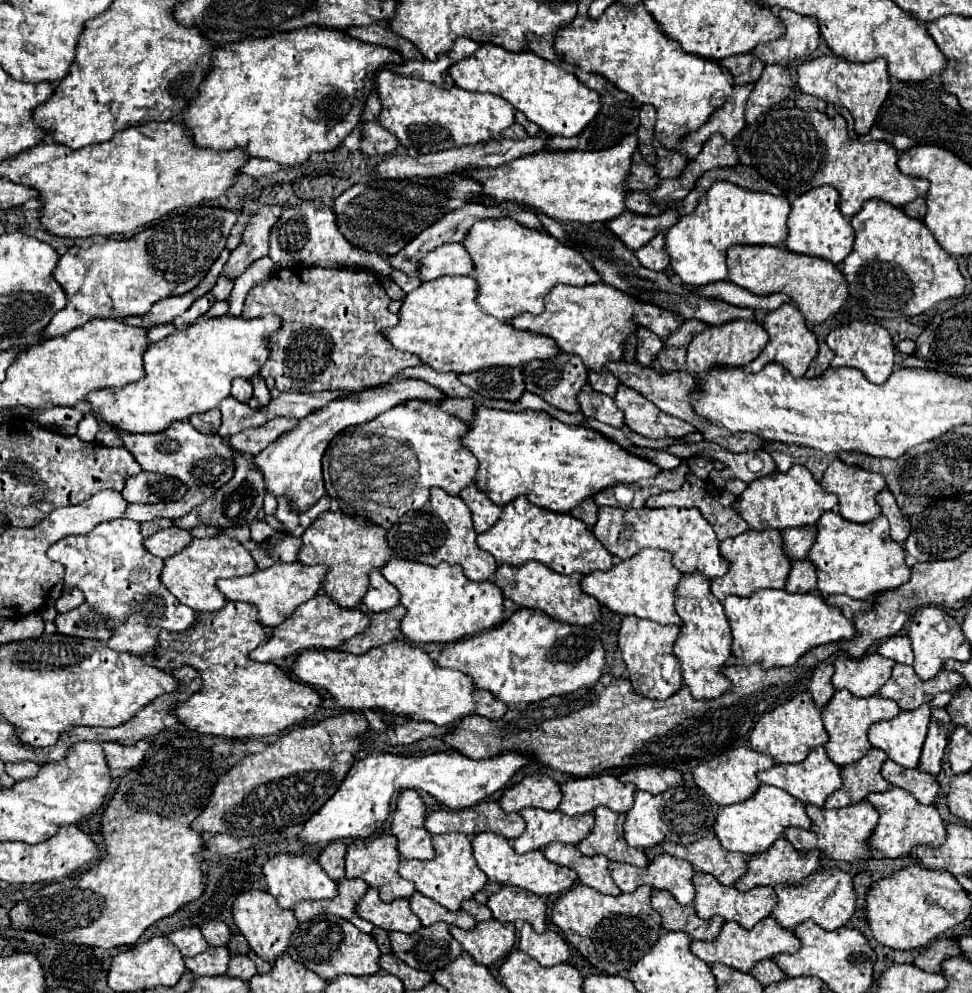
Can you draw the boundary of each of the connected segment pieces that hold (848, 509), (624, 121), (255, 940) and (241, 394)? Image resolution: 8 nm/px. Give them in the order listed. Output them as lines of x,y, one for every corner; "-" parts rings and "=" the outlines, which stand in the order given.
835,459
827,467
827,471
823,473
821,485
823,485
825,491
835,493
839,497
839,515
843,519
853,521
853,523
867,523
867,521
873,521
873,519
877,519
881,515
879,505
875,503
875,495
885,489
885,477
883,475
863,471
863,469
855,469
855,467
847,467
839,459
=
575,69
575,77
585,83
589,89
595,89
601,95
601,111
599,115
591,121
591,125
587,125
587,129
583,129
583,133
579,133
577,137
549,137
549,151
567,151
567,149
589,149
589,151
597,151
597,149
607,149
617,145
623,137
631,135
637,131
639,127
639,105
627,97
623,91
615,89
605,77
599,75
589,75
583,73
581,69
=
247,891
241,893
233,903
233,921
241,935
247,939
251,951
255,951
261,959
273,963
289,945
291,933
297,929
297,919
291,909
279,909
275,899
267,891
=
233,379
231,383
231,395
239,401
249,401
251,395
253,395
253,387
251,387
251,381
247,379

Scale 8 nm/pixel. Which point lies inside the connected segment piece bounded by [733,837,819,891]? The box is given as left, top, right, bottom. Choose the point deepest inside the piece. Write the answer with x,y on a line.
782,864

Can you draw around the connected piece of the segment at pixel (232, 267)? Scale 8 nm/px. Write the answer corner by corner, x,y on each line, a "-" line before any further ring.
265,205
259,209
257,215
253,215
251,223
243,231
243,241
237,249
231,251
229,261
223,267
223,275
231,281
235,281
239,275
245,273
245,269
255,263
257,259
265,257
269,251
269,231
277,223
277,215
273,213
275,207

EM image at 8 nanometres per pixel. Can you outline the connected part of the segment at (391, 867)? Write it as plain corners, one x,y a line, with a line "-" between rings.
379,835
373,839
359,839
353,841
347,847
347,855
345,855
345,877
347,879
355,879
361,877
369,887
379,891
381,901
391,903
395,899
403,899
403,897
411,897
415,893
415,885
407,879
403,879
397,873
399,867
399,855
397,855
397,841
393,835

